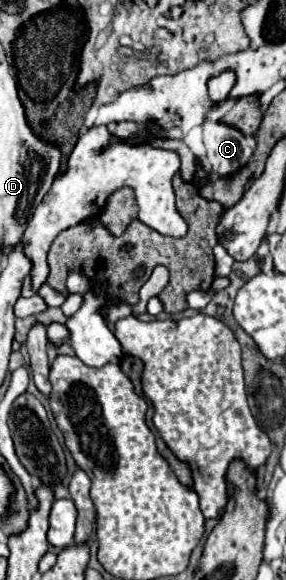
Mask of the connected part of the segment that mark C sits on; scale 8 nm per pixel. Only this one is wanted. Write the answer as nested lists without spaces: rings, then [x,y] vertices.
[[[205,121],[203,139],[207,147],[207,161],[217,175],[233,175],[253,155],[253,145],[237,127],[223,121]]]

